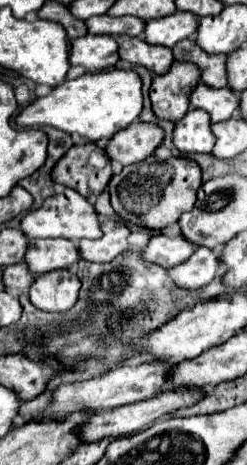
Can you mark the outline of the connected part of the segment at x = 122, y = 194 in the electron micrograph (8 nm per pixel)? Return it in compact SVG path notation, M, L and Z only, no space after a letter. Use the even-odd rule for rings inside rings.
M152 156L144 162L118 168L118 172L110 180L112 208L128 224L162 230L170 224L176 224L184 212L190 212L194 208L200 184L202 170L194 160L184 156L158 160Z

